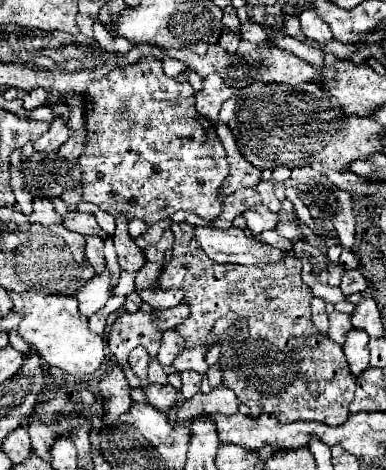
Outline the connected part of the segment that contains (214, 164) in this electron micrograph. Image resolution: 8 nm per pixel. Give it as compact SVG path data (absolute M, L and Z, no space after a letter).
M142 57L140 61L126 65L126 67L116 67L110 73L106 73L102 79L98 81L90 81L86 91L84 91L84 117L86 117L86 145L84 145L84 153L78 159L80 171L82 171L82 179L84 179L84 201L92 201L98 207L102 207L106 213L110 215L124 215L128 221L132 219L140 219L146 225L154 225L156 221L168 219L170 215L174 215L176 211L194 211L198 217L204 217L206 221L214 221L220 211L222 211L222 203L224 197L222 193L222 183L228 175L228 161L226 161L226 153L224 147L220 145L220 139L214 131L214 125L210 121L206 121L206 117L202 117L196 107L194 107L194 91L190 87L190 83L178 83L172 77L166 77L162 71L162 61L156 57Z

